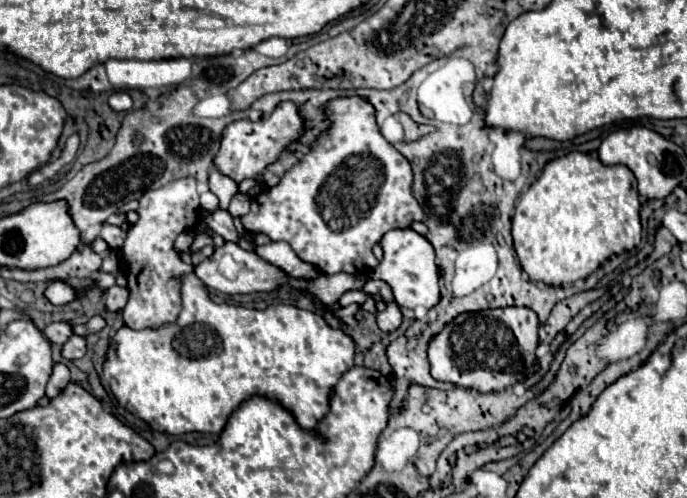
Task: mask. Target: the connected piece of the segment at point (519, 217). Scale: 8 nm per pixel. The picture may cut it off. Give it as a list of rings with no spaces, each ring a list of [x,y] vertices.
[[[583,152],[551,160],[543,174],[519,196],[513,216],[513,246],[521,268],[535,283],[561,288],[574,285],[595,272],[611,254],[633,250],[641,242],[637,180],[627,166],[605,166]]]

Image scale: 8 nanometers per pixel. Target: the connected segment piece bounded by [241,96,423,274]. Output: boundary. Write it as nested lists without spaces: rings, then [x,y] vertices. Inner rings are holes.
[[[333,98],[325,104],[325,116],[331,122],[329,130],[325,130],[315,144],[309,146],[309,152],[281,176],[277,186],[263,190],[251,200],[251,210],[241,222],[247,232],[263,232],[273,242],[287,242],[303,262],[313,264],[325,274],[367,274],[379,264],[373,246],[381,242],[385,232],[397,228],[405,230],[411,222],[423,220],[423,210],[411,192],[411,164],[381,136],[375,124],[375,108],[365,98]]]

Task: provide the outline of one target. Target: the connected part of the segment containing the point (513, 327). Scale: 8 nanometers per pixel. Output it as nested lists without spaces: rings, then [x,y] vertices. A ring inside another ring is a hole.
[[[511,306],[459,314],[429,342],[427,358],[431,364],[431,376],[479,392],[497,392],[521,382],[539,368],[535,358],[535,348],[539,344],[537,328],[537,314],[529,308]]]

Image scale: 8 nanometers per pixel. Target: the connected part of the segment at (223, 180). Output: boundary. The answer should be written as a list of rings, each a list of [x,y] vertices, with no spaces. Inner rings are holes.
[[[211,170],[211,192],[219,198],[219,208],[227,210],[231,198],[237,194],[237,184],[219,170]]]

